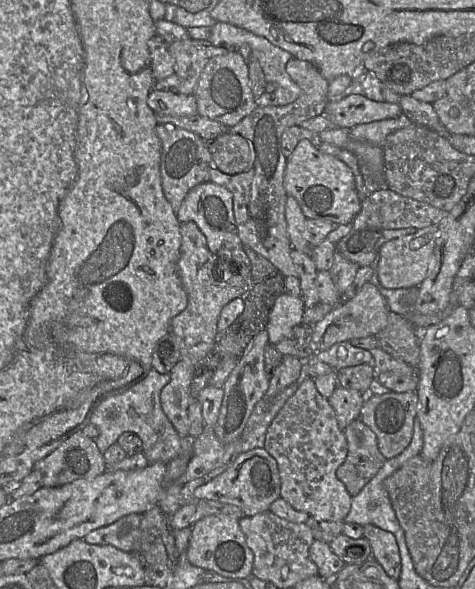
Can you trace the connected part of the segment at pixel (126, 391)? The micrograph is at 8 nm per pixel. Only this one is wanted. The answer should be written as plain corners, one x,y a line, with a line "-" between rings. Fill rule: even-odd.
152,368
137,384
128,383
106,394
97,402
88,422
98,428
99,434
94,441
102,454
115,444
124,432
133,432
139,436
142,441
142,453
149,464
154,462
167,464
181,454
185,449
186,439
179,436
163,412
160,402
161,390
169,380
169,373
160,374

